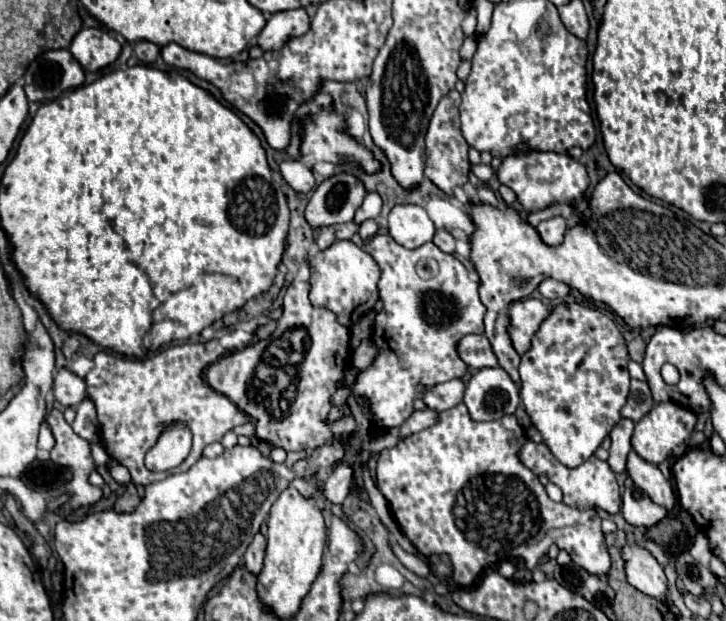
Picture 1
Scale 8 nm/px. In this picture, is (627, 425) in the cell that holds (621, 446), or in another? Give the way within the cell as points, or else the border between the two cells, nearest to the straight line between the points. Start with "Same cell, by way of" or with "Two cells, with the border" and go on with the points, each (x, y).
Same cell, by way of (625, 436)

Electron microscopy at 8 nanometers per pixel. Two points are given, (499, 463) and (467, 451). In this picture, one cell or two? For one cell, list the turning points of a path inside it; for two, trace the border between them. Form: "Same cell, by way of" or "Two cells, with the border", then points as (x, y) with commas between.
Same cell, by way of (493, 454), (470, 455)

